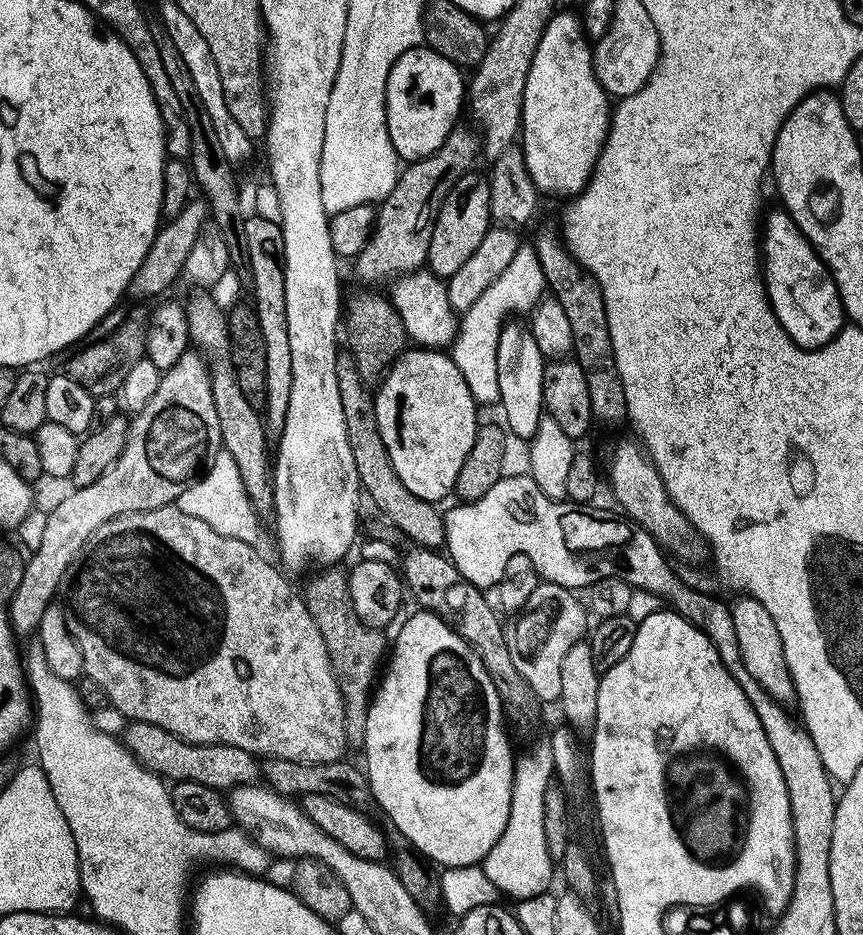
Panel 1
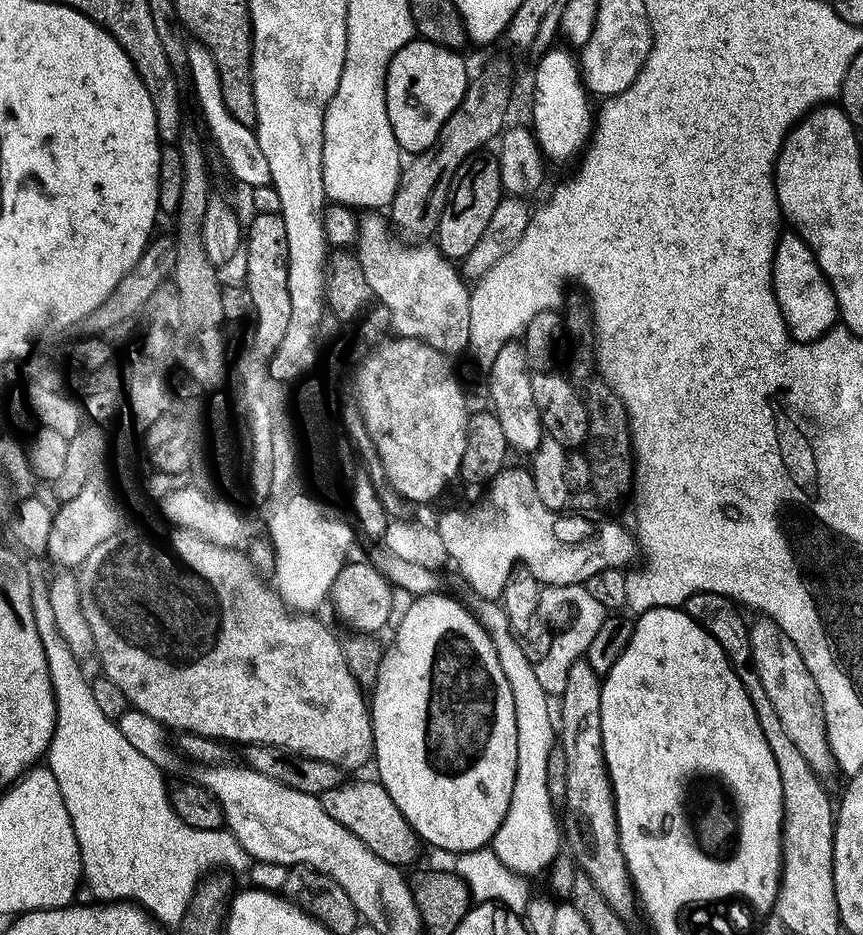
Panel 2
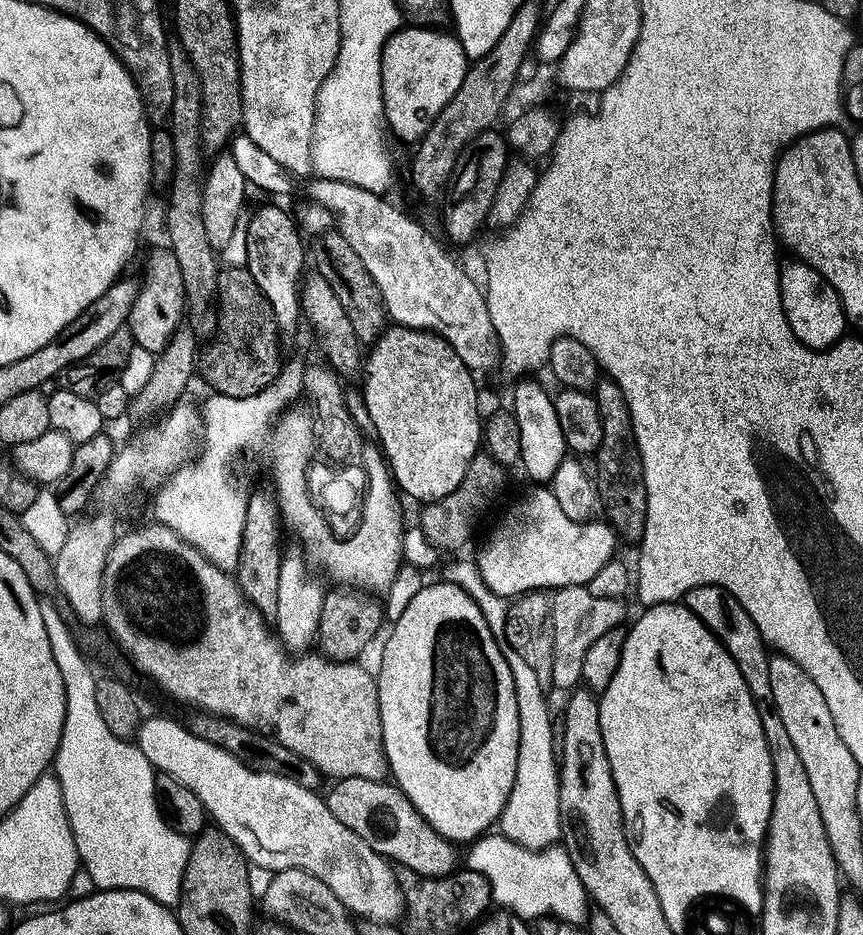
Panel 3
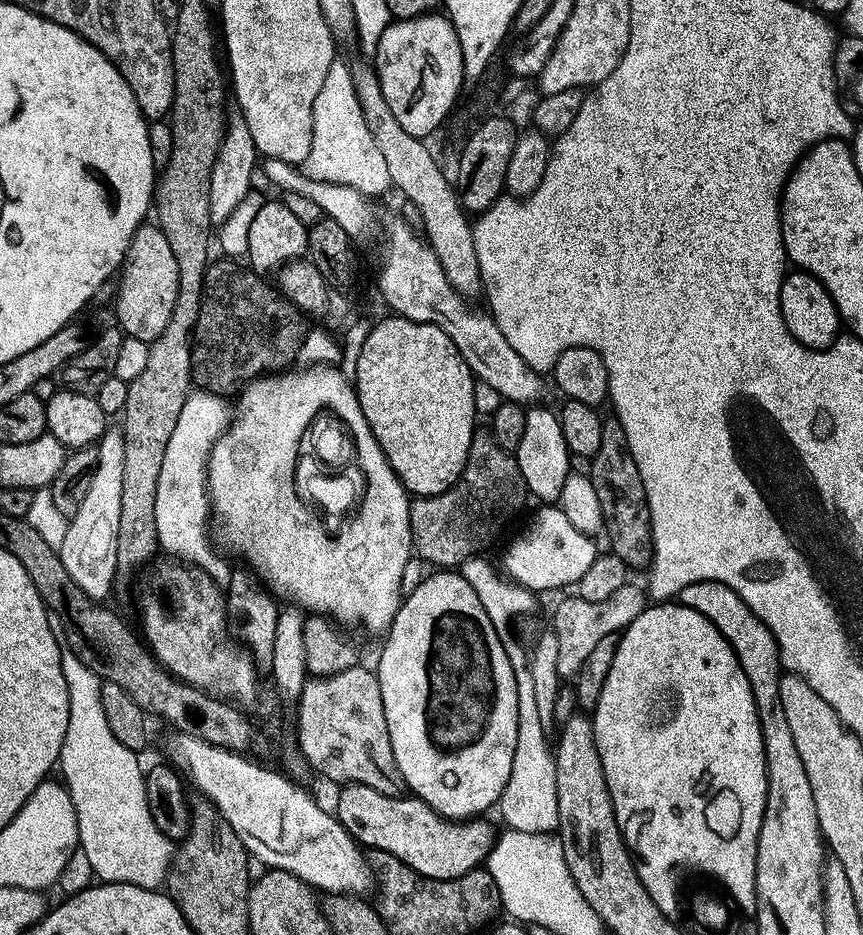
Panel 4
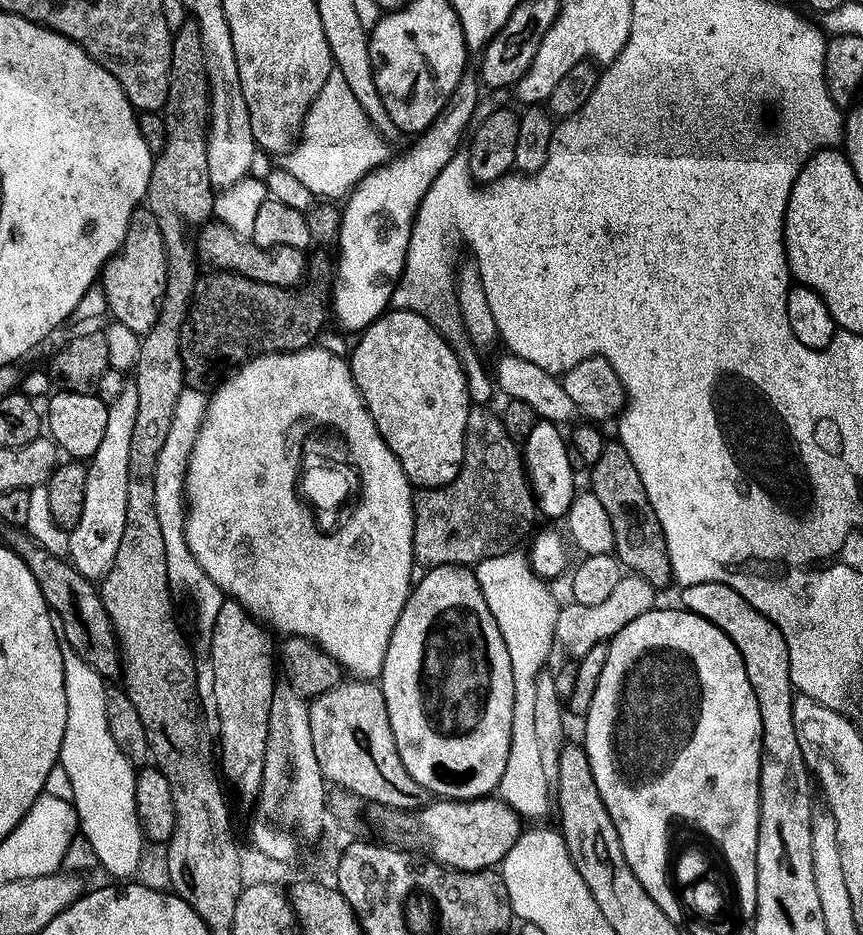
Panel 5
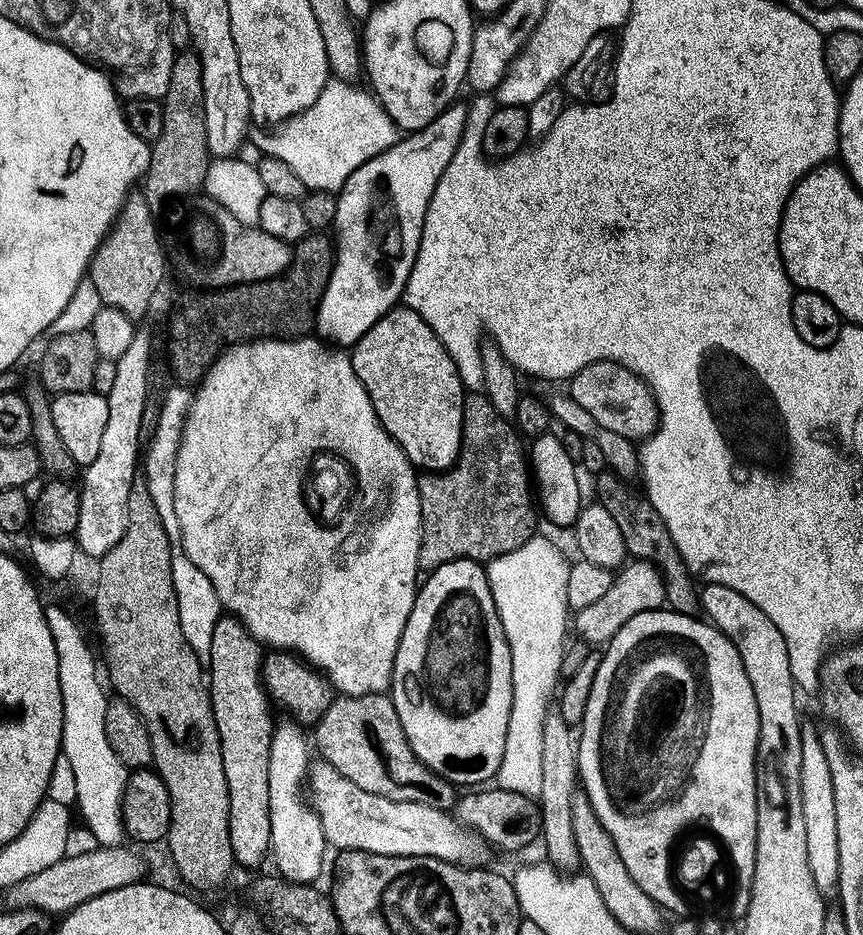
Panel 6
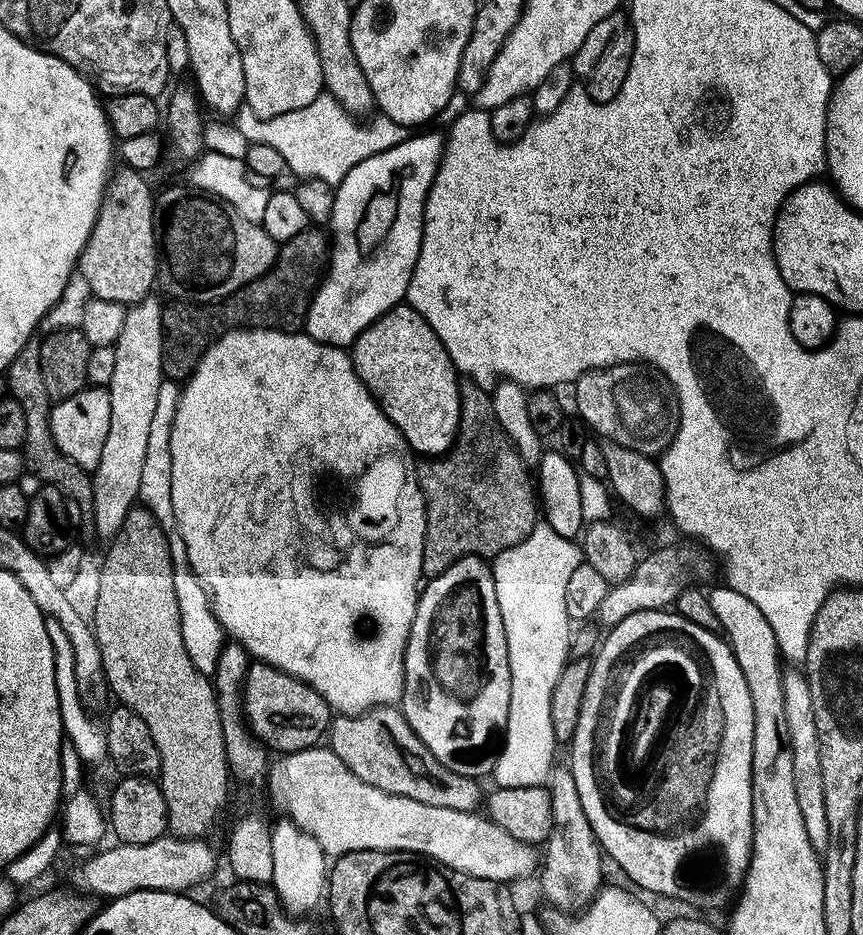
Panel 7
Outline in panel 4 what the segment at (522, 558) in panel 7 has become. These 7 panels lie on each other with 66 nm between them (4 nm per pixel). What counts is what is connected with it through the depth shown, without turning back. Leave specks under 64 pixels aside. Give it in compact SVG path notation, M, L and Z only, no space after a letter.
M483 555L471 556L458 571L461 576L474 586L474 594L478 594L478 602L482 602L482 610L490 618L494 630L500 635L504 643L506 654L510 658L510 666L514 666L514 678L518 682L518 746L514 746L514 766L510 770L510 778L506 782L506 790L502 790L498 813L505 820L507 827L514 831L547 832L557 831L558 794L556 793L556 762L553 749L550 747L549 733L539 721L537 705L534 702L533 683L528 669L528 653L512 637L512 619L524 616L536 608L537 597L523 588L521 584L514 584L507 575L501 574Z

